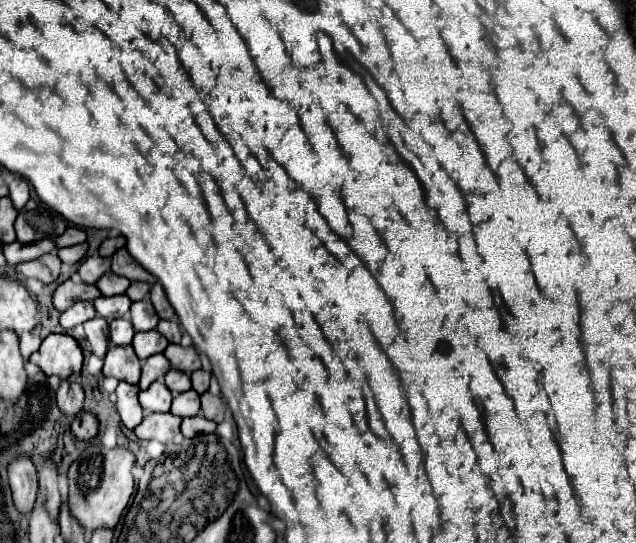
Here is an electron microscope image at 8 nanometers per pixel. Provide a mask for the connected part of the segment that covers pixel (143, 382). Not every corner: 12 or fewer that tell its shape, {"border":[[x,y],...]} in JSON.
{"border":[[160,353],[142,365],[140,389],[164,377],[170,371],[170,361]]}

